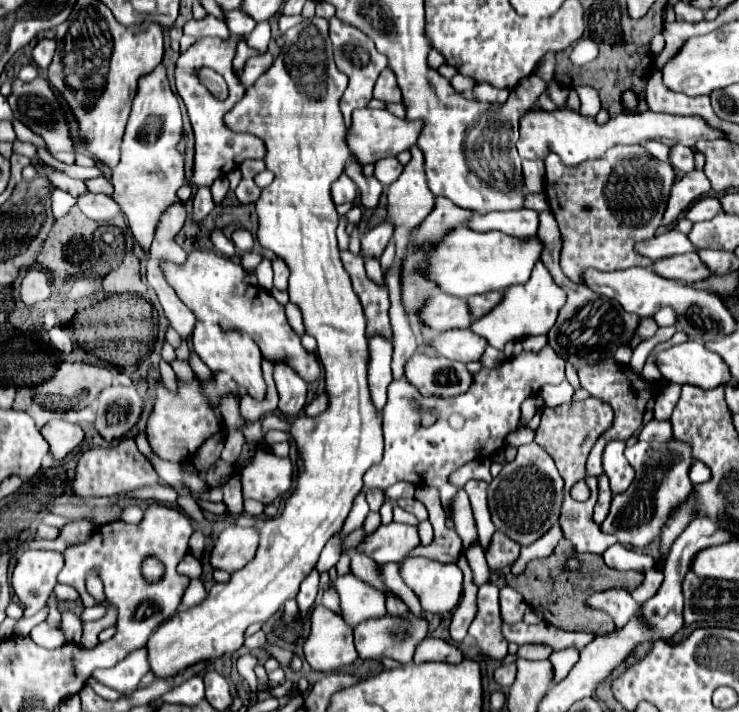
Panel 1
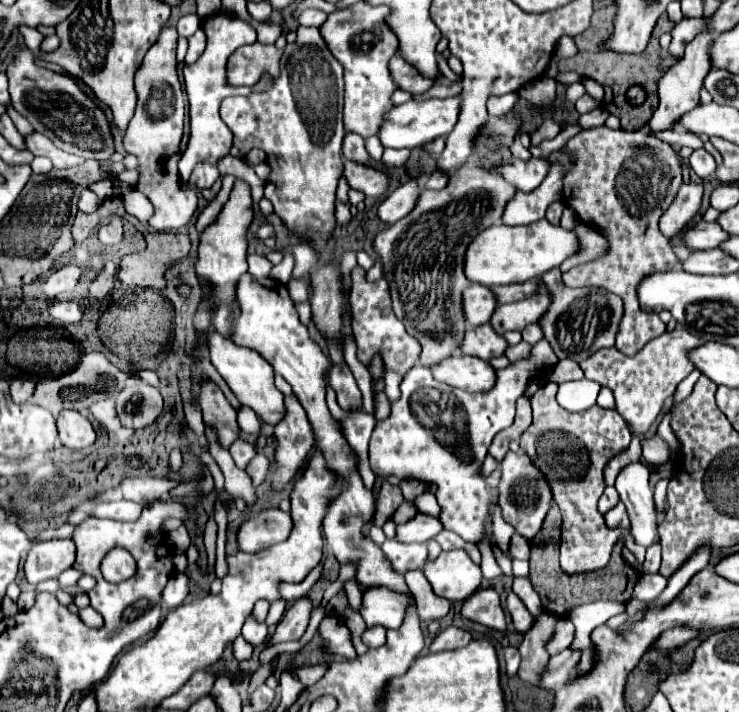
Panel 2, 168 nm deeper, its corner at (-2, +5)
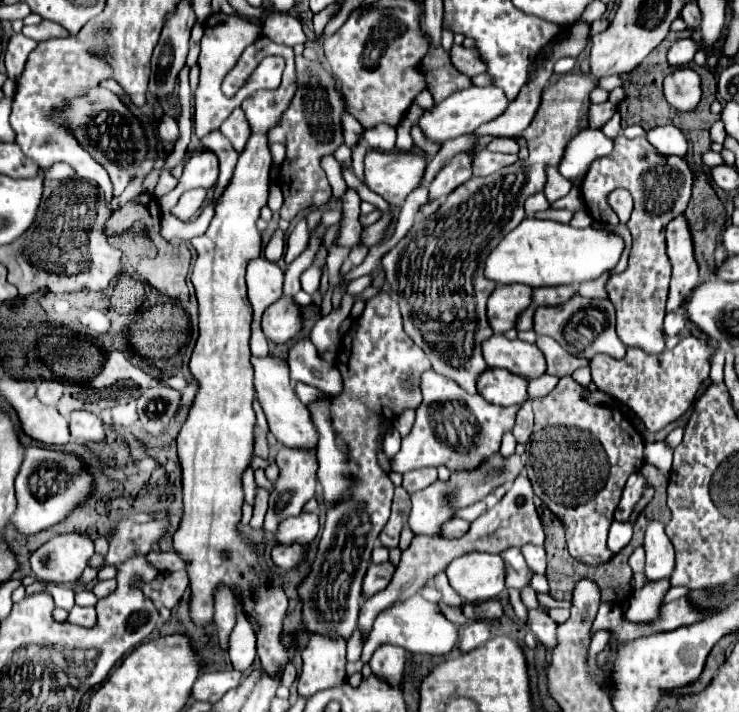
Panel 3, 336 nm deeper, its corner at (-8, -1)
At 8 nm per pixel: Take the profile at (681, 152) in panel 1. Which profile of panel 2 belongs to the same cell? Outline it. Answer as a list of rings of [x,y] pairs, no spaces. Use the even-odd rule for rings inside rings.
[[[705,148],[693,150],[693,154],[689,156],[689,166],[691,166],[691,170],[693,170],[697,176],[701,176],[701,178],[713,176],[713,172],[715,172],[715,168],[717,168],[713,156],[707,154]]]

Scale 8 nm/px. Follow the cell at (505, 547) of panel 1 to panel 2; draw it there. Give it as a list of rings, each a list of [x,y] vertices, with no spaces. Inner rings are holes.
[[[519,536],[519,540],[511,540],[511,544],[509,544],[509,554],[511,554],[511,558],[529,560],[529,550],[531,550],[531,542],[525,540],[523,536]]]

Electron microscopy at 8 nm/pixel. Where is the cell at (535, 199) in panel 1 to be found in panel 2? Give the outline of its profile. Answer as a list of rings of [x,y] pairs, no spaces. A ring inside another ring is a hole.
[[[513,158],[505,168],[501,168],[501,174],[509,184],[513,184],[521,192],[535,190],[545,176],[549,174],[549,160],[543,158],[531,158],[531,160],[519,160]]]

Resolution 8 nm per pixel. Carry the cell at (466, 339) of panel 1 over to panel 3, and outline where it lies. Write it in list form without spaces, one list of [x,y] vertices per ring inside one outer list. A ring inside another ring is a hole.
[[[493,334],[483,342],[483,358],[489,368],[507,368],[527,380],[541,378],[547,370],[545,356],[535,344],[519,338],[507,340],[503,334]]]

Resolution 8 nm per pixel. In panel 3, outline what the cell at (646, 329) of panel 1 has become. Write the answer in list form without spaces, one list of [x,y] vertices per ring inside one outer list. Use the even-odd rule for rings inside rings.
[[[617,136],[615,150],[597,158],[581,184],[587,212],[595,222],[611,226],[619,224],[617,214],[607,204],[607,194],[615,188],[627,188],[635,200],[633,214],[627,222],[633,236],[629,268],[623,274],[611,276],[607,282],[609,300],[617,312],[617,336],[625,346],[639,346],[649,354],[663,352],[663,318],[671,278],[671,264],[665,250],[665,226],[685,212],[691,198],[693,174],[683,158],[659,154],[647,138],[629,140]]]

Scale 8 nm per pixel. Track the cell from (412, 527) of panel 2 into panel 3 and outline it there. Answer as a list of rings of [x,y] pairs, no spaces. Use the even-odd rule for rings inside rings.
[[[453,518],[451,522],[443,524],[443,538],[461,538],[469,530],[469,522],[461,518]]]

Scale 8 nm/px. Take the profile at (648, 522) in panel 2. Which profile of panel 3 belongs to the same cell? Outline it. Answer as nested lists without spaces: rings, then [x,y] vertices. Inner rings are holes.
[[[651,520],[645,532],[645,552],[647,552],[647,566],[645,576],[649,582],[659,582],[663,578],[671,578],[675,570],[675,552],[673,546],[663,530],[661,522]]]

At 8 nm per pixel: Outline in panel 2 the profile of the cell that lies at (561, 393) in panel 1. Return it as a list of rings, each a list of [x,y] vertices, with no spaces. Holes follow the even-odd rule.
[[[561,360],[561,364],[557,364],[557,368],[551,368],[547,376],[547,380],[555,384],[569,382],[569,380],[581,380],[581,378],[583,378],[583,372],[579,364],[573,360]]]

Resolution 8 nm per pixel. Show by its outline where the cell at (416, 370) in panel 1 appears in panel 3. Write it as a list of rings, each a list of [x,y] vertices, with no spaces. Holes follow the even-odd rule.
[[[487,368],[477,382],[479,394],[487,398],[487,402],[499,406],[513,406],[527,402],[529,400],[527,384],[529,382],[525,378],[515,376],[509,370],[501,368]]]

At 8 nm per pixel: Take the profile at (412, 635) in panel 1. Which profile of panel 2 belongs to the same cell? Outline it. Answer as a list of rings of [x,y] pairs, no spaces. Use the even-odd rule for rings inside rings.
[[[371,626],[361,634],[361,640],[367,648],[379,648],[385,644],[385,628],[383,626]]]

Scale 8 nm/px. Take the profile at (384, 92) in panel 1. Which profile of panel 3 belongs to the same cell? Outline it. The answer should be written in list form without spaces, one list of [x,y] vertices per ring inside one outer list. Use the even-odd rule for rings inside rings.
[[[443,48],[435,50],[435,54],[427,54],[427,58],[423,60],[421,70],[427,78],[427,90],[431,92],[433,100],[437,104],[443,102],[445,98],[449,98],[449,94],[471,86],[471,78],[461,74],[451,64],[451,56]],[[427,70],[431,70],[431,74],[427,74]]]

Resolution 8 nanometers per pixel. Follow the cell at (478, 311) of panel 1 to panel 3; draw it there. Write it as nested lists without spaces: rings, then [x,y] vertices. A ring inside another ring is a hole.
[[[551,286],[551,288],[535,288],[535,306],[557,306],[565,304],[577,294],[575,286]]]

